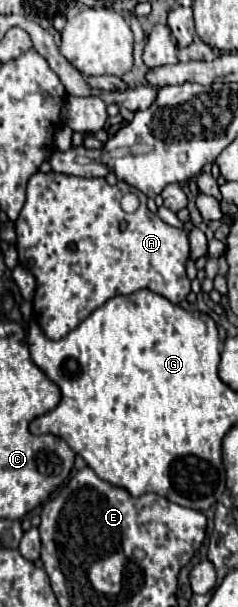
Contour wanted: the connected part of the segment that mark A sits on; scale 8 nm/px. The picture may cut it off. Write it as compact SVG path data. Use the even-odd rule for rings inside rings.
M54 171L34 173L28 181L26 203L16 219L16 237L18 261L36 277L34 317L48 339L62 339L92 311L116 295L150 289L172 303L180 303L190 293L190 279L186 277L190 245L186 241L186 231L170 227L156 213L148 211L146 195L122 181L108 185L106 179L82 179ZM126 193L134 193L140 199L140 207L134 213L124 213L120 207L120 199Z

